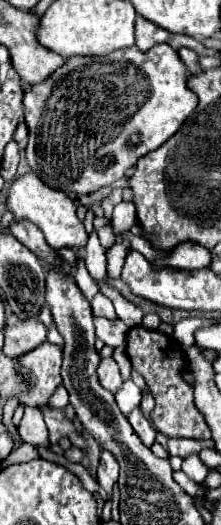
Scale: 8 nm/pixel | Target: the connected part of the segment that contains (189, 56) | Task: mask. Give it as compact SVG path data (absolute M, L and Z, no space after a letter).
M181 48L181 50L177 50L177 54L181 56L181 60L185 62L185 66L187 66L187 70L191 72L191 74L197 74L201 68L199 68L199 64L197 64L197 54L193 52L193 50L187 50L187 48Z

